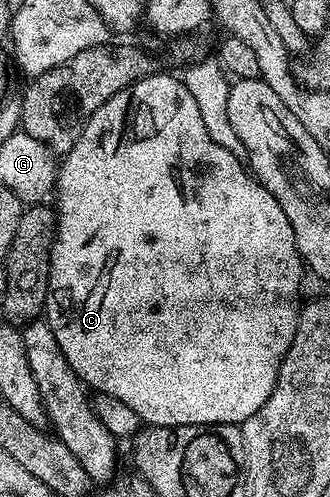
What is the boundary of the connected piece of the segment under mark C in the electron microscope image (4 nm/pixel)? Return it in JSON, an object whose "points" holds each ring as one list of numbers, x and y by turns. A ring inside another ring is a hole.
{"points":[[155,72,149,74,147,78,141,78,134,85,116,92,88,120,88,124,80,132,76,144,61,159,60,165,56,170,56,198,58,194,58,206,56,213,58,215,58,231,54,233,54,247,50,253,50,287,46,293,46,308,44,311,45,321,50,323,54,330,56,340,60,344,60,352,64,360,72,368,79,382,85,384,91,391,99,394,107,394,132,408,136,416,142,418,147,426,217,426,219,424,241,424,245,422,248,416,252,416,268,400,272,388,276,384,276,376,280,372,280,364,292,344,292,336,296,336,296,324,298,323,298,311,300,301,298,302,298,289,302,286,302,274,304,275,304,263,298,249,296,248,296,236,292,232,292,224,288,224,288,216,284,216,284,208,268,192,257,178,253,177,251,171,244,165,243,159,232,156,228,148,220,148,208,136,208,128,204,128,204,120,200,117,200,108,196,108,196,100,192,100,192,92,183,84,181,77,170,74,161,74]]}

